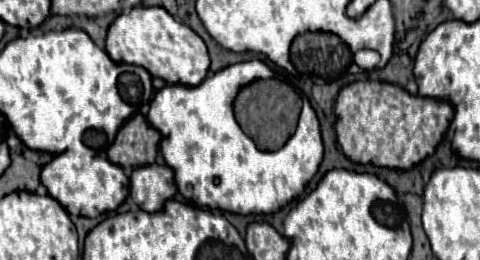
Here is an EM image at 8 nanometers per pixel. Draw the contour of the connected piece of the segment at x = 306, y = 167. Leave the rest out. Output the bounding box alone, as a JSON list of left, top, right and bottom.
[147,60,323,214]

